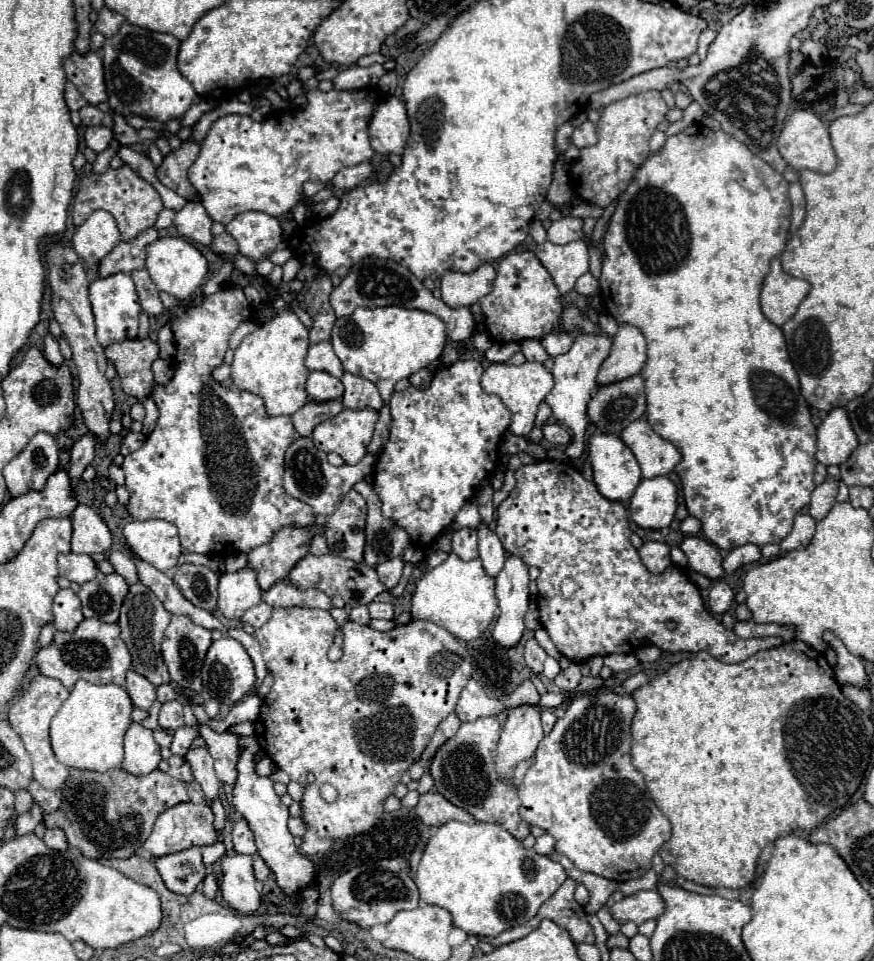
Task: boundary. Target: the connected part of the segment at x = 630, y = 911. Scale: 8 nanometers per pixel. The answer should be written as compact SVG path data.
M641 890L635 892L621 902L615 902L609 912L619 920L619 922L635 922L643 924L649 918L659 918L665 912L665 900L657 890Z

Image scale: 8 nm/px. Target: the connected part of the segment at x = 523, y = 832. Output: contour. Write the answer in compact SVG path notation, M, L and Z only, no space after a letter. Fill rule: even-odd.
M495 716L477 718L473 722L461 724L459 732L449 738L429 760L429 774L435 782L435 790L447 798L457 808L467 810L477 822L501 824L515 838L523 840L531 834L531 824L519 816L519 794L509 775L503 775L497 765L491 762L491 753L499 740L501 724ZM497 732L497 738L495 738Z

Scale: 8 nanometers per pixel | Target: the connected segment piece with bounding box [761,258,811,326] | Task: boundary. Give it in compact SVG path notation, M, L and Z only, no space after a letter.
M779 258L771 260L771 270L765 276L761 290L761 310L777 326L783 326L795 312L801 300L807 296L811 284L795 278L781 268Z

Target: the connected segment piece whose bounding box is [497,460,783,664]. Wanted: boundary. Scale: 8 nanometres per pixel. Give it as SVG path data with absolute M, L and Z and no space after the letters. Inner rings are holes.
M543 460L543 462L535 462L535 464L529 464L529 466L521 466L517 472L515 472L515 490L511 490L511 494L499 504L497 508L497 536L501 540L501 544L505 546L507 552L511 554L519 554L525 564L531 564L531 566L537 566L541 570L539 578L537 578L537 586L539 586L539 594L537 594L537 604L539 604L539 620L541 624L545 626L545 630L549 632L551 640L555 642L557 650L567 656L571 662L577 662L577 664L583 664L587 662L589 658L593 656L609 656L609 654L631 654L643 646L657 646L661 650L669 650L669 652L709 652L711 656L715 656L717 660L721 662L727 662L727 664L735 664L735 662L743 662L747 660L749 656L753 656L755 652L759 650L765 650L765 648L775 648L775 646L781 646L783 640L781 638L751 638L751 640L743 640L739 638L733 630L725 630L723 624L719 624L703 606L703 598L699 594L699 588L687 578L687 574L677 568L677 566L669 566L665 572L661 574L653 574L645 568L645 564L641 562L639 558L639 552L633 548L633 544L629 542L629 536L631 536L631 528L629 528L629 518L627 518L627 510L621 502L611 502L607 500L605 496L601 496L601 492L597 490L595 482L589 482L585 480L575 468L567 466L567 464L561 464L561 462L549 462L549 460ZM674 622L676 624L674 629L668 628L667 623Z

